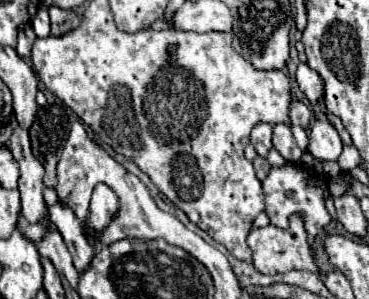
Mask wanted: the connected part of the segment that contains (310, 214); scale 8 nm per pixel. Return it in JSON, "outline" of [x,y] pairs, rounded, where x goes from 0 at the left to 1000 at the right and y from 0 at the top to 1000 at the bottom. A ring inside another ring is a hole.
{"outline":[[[775,545],[770,559],[732,565],[721,605],[710,612],[715,652],[721,652],[721,719],[732,726],[732,746],[748,753],[748,759],[780,759],[780,719],[813,712],[824,726],[835,799],[846,813],[851,793],[856,793],[856,779],[867,766],[878,766],[889,753],[889,739],[894,739],[894,712],[878,692],[873,619],[878,619],[878,599],[873,592],[840,585],[808,545]]]}

